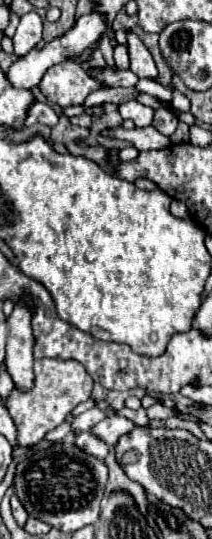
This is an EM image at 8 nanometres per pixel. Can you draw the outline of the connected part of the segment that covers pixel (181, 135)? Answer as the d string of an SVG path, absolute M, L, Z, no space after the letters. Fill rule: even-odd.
M179 121L178 127L170 137L170 140L173 145L189 142L189 126L186 123Z

